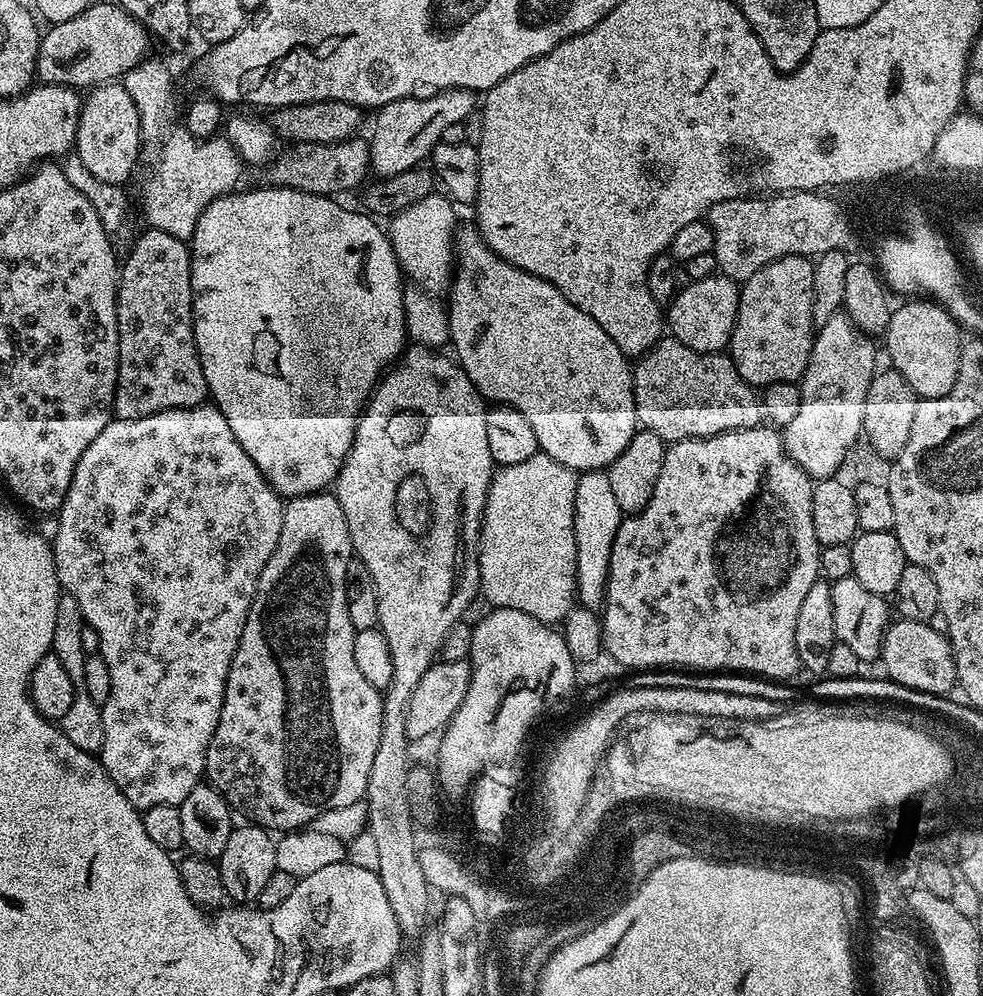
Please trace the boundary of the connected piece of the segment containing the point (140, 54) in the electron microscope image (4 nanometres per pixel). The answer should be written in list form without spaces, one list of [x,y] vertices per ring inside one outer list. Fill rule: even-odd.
[[[116,2],[89,3],[82,14],[61,24],[53,24],[47,30],[49,32],[41,35],[36,59],[36,80],[40,84],[62,84],[66,88],[92,90],[97,85],[119,81],[150,56],[148,31]]]

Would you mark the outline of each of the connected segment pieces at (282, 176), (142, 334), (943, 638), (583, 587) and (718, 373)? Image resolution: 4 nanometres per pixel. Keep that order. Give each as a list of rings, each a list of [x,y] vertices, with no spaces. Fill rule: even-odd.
[[[360,139],[343,140],[337,144],[293,143],[289,147],[292,148],[289,152],[281,151],[267,165],[267,183],[277,188],[293,188],[299,192],[309,192],[315,196],[335,197],[340,194],[336,192],[348,192],[356,187],[359,189],[365,183],[364,175],[369,175],[371,162],[369,141]]]
[[[148,228],[133,242],[118,272],[116,317],[118,378],[112,399],[115,419],[137,420],[171,408],[196,408],[205,403],[208,387],[192,329],[192,258],[185,241],[170,238],[170,234],[162,234],[162,230]]]
[[[903,618],[893,619],[884,632],[884,644],[880,647],[878,660],[884,663],[883,675],[895,684],[942,696],[957,687],[956,663],[947,635],[939,627],[932,627],[936,626]]]
[[[607,471],[582,472],[578,475],[578,490],[574,490],[574,546],[576,547],[576,600],[579,607],[599,613],[604,607],[604,595],[610,570],[610,550],[622,513],[614,499]]]
[[[668,334],[657,340],[656,345],[645,352],[643,356],[635,361],[632,368],[632,389],[634,390],[634,406],[636,407],[636,423],[643,431],[658,434],[658,438],[662,438],[665,442],[673,440],[689,440],[690,438],[702,438],[703,436],[717,436],[723,432],[733,432],[734,430],[742,430],[743,428],[761,427],[762,421],[765,419],[762,407],[761,397],[758,395],[757,389],[751,384],[746,383],[738,374],[738,370],[734,366],[731,355],[724,352],[699,352],[698,350],[690,350],[690,346],[686,346],[682,342],[678,342],[675,336]]]

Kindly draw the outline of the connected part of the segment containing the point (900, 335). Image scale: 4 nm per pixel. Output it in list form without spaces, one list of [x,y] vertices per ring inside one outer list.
[[[918,298],[909,304],[893,307],[886,329],[891,367],[906,378],[920,398],[942,398],[958,378],[962,329],[940,304],[928,298]]]

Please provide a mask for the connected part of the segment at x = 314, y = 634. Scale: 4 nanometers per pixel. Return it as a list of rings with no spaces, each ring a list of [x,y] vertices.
[[[328,490],[311,492],[309,496],[298,496],[285,503],[282,534],[278,534],[278,546],[274,546],[274,554],[270,554],[270,562],[266,562],[258,578],[256,597],[250,606],[246,626],[242,630],[242,638],[232,659],[230,674],[226,678],[222,714],[206,750],[204,776],[207,783],[217,788],[233,809],[241,808],[251,823],[259,824],[276,834],[303,829],[326,810],[363,801],[368,791],[370,766],[374,766],[374,754],[378,754],[378,742],[384,729],[384,697],[381,689],[366,682],[366,677],[358,671],[358,666],[354,663],[354,638],[357,631],[350,622],[348,613],[348,562],[353,556],[346,514],[342,514],[342,506],[335,494]]]

